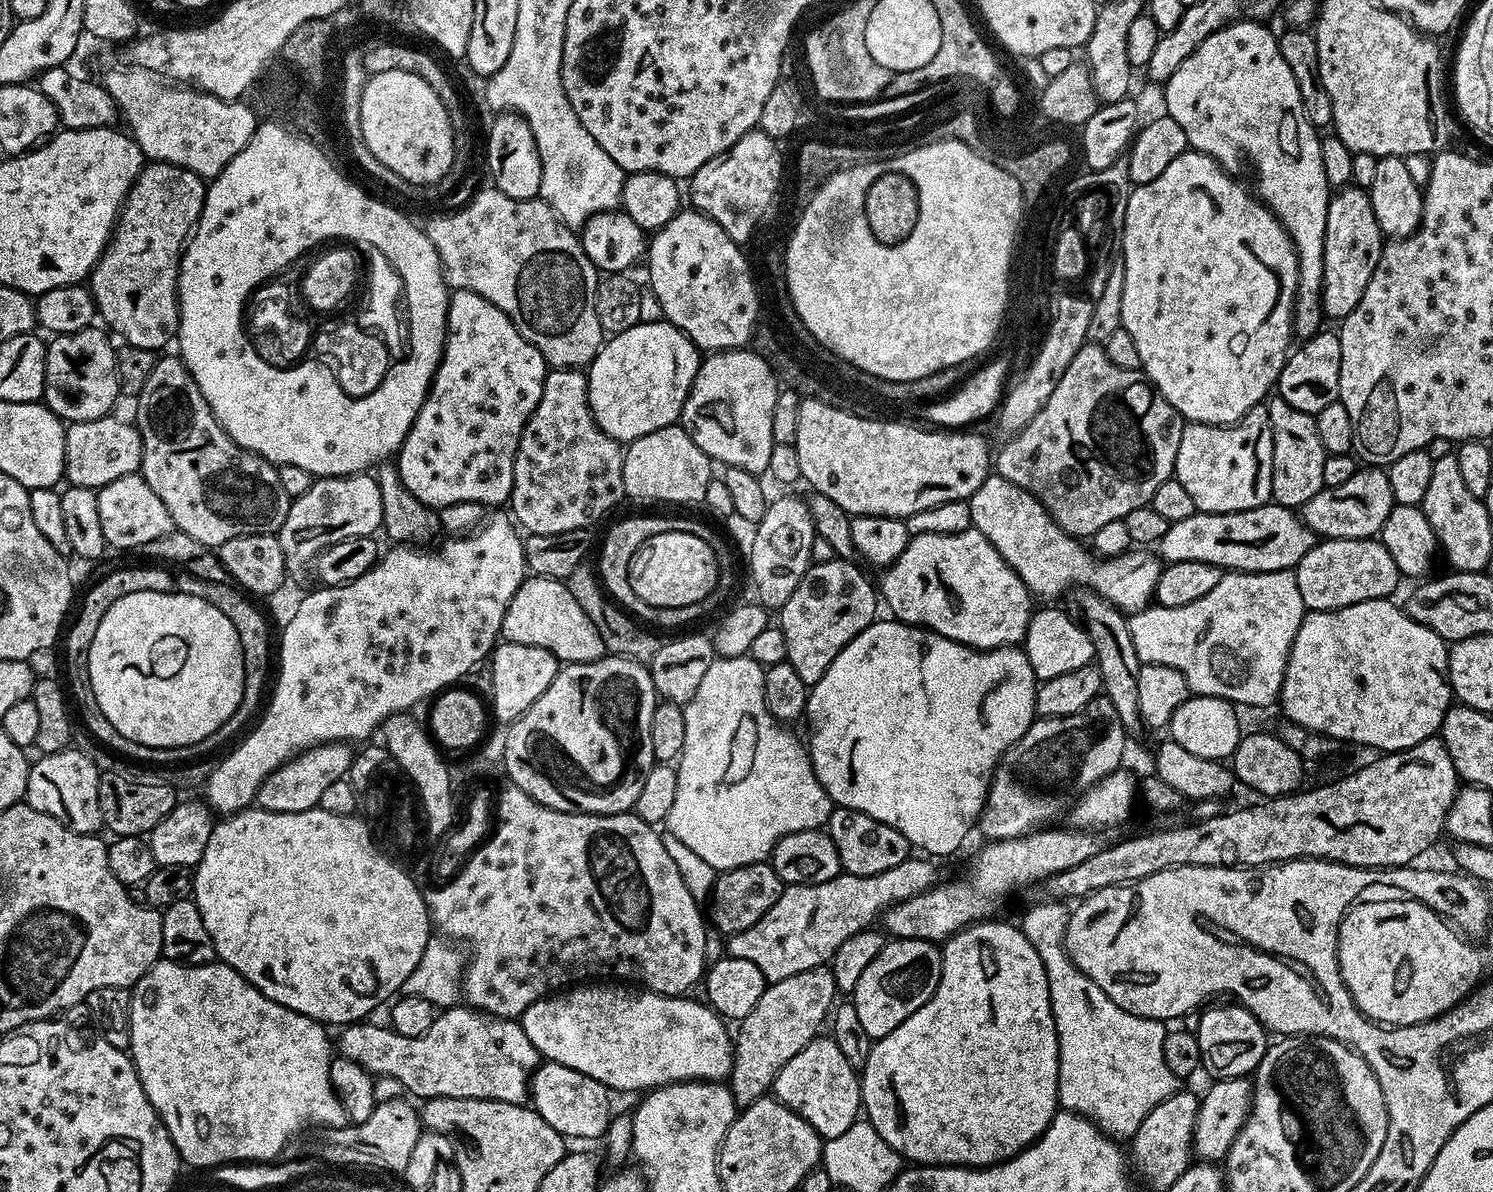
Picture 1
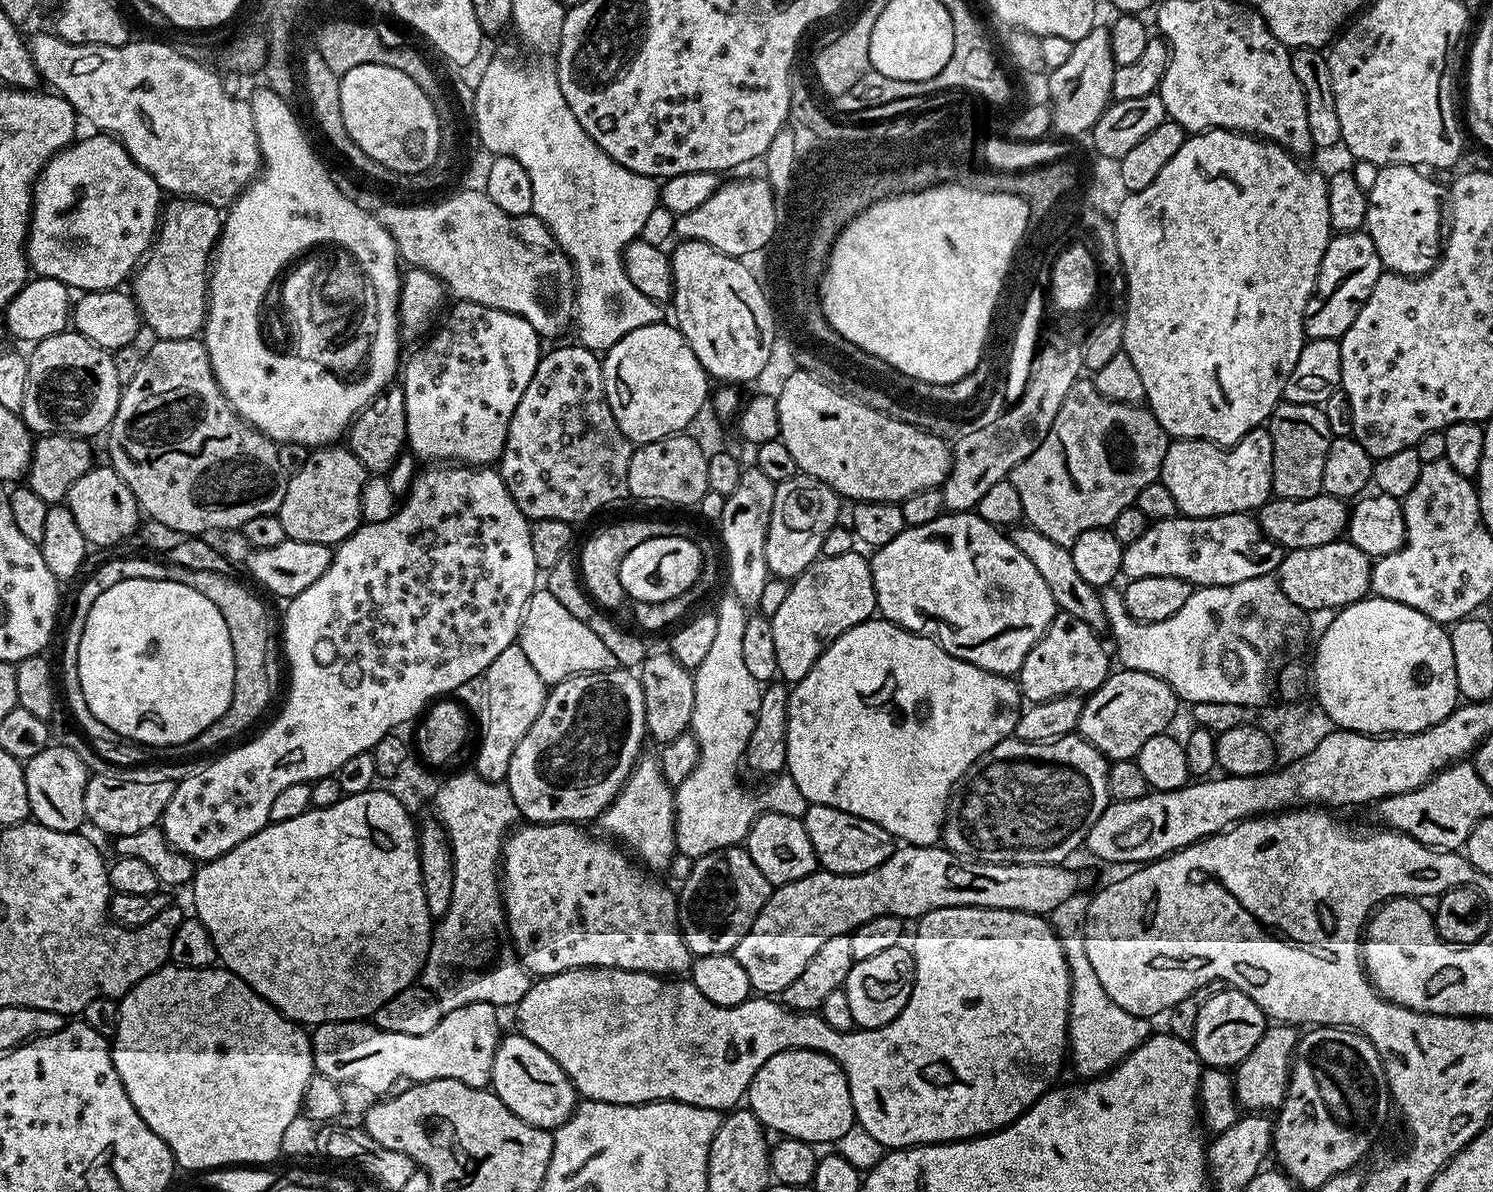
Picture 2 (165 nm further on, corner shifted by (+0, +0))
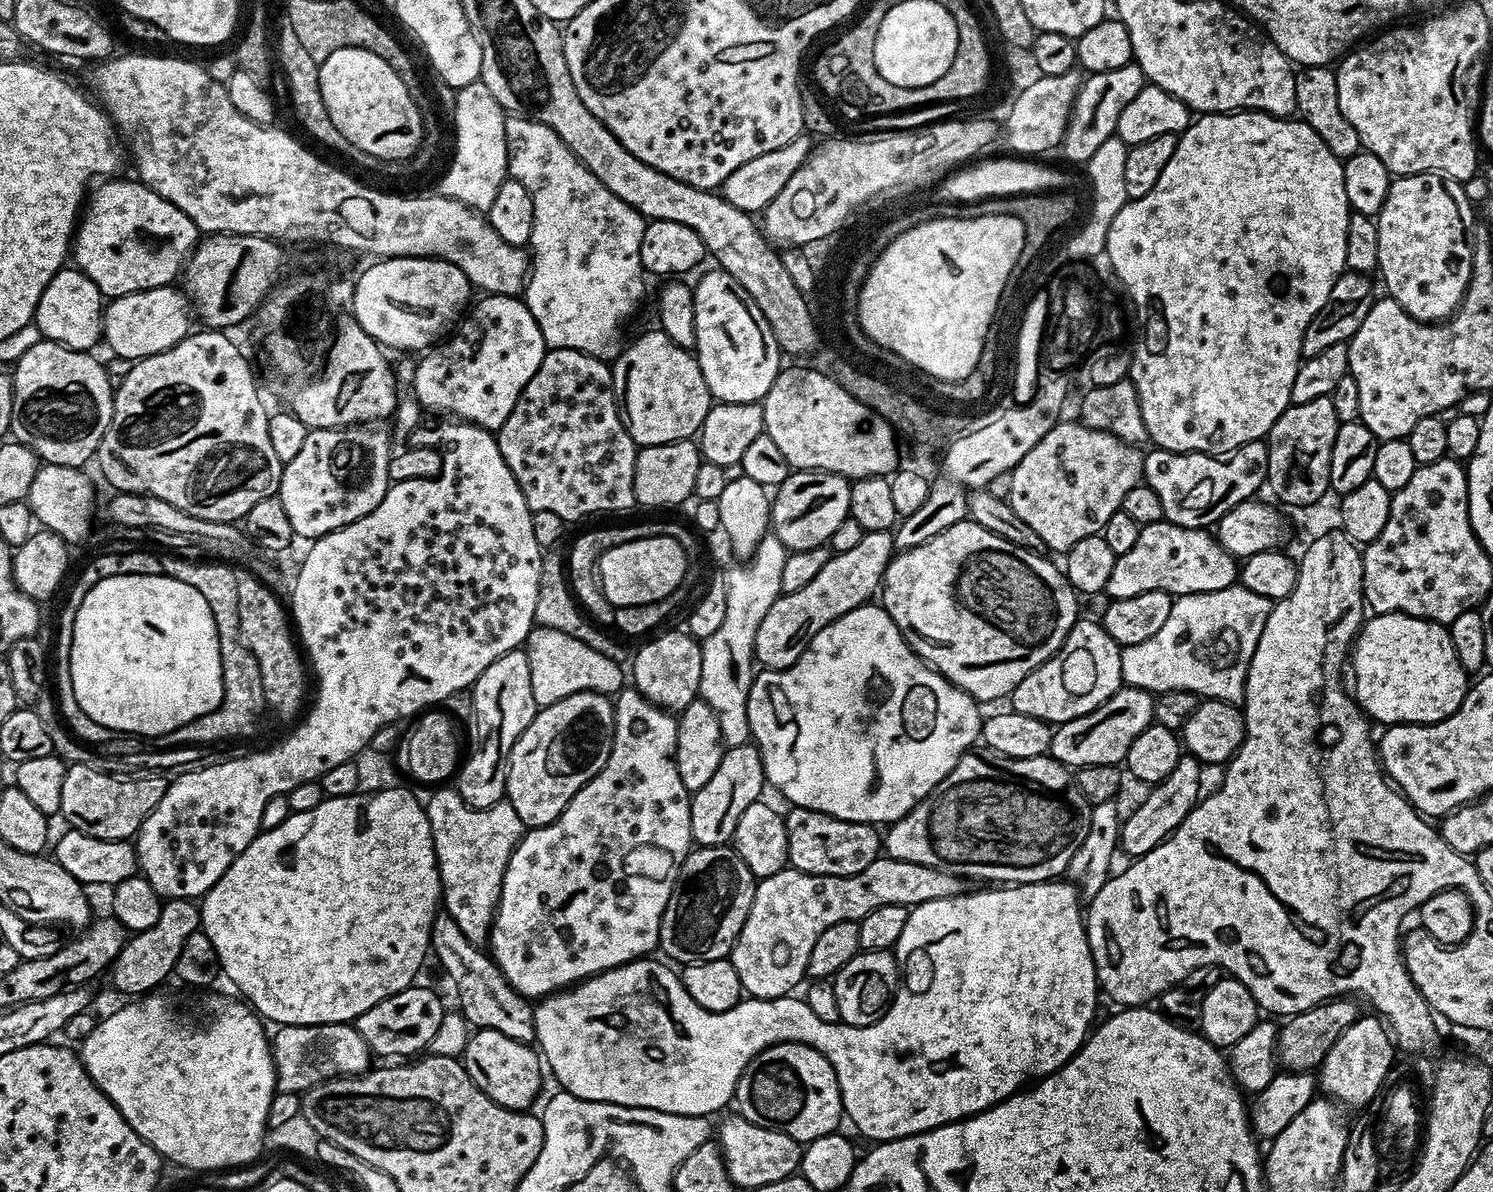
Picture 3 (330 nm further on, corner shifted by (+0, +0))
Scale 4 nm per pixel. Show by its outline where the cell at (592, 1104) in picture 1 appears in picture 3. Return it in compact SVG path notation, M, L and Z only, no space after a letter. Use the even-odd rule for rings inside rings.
M477 1028L471 1034L473 1036L464 1048L462 1063L472 1081L504 1108L531 1109L546 1077L539 1051L532 1044L514 1042L506 1038L506 1034L498 1034L498 1030Z

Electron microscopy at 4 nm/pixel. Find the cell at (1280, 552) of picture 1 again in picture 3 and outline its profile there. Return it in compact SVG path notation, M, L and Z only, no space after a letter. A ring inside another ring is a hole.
M1163 519L1143 525L1133 548L1117 556L1104 592L1113 600L1134 598L1134 594L1146 594L1146 590L1162 590L1175 598L1186 594L1206 594L1210 590L1226 590L1237 580L1237 557L1230 555L1211 531L1183 528Z

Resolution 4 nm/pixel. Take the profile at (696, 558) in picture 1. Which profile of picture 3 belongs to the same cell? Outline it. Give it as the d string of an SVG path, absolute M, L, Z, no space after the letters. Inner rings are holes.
M651 536L636 541L622 542L600 556L598 579L604 597L613 609L622 606L642 606L646 602L658 602L682 582L687 570L687 558L682 545L670 536Z

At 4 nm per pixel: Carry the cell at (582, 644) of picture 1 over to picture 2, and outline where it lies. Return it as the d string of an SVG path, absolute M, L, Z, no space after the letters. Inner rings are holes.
M546 590L533 592L524 608L524 617L520 623L520 635L518 643L522 654L530 658L530 666L538 670L538 678L551 686L561 684L571 676L580 676L583 672L608 672L611 668L617 667L614 654L602 643L602 638L586 626L586 622L578 622L554 594Z

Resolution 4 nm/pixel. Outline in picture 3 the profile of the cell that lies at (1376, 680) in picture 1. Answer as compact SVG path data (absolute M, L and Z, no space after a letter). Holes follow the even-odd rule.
M1378 612L1365 619L1350 649L1350 668L1351 664L1356 675L1354 699L1361 712L1380 726L1433 724L1450 718L1450 714L1462 706L1470 687L1470 674L1462 662L1458 662L1458 654L1454 654L1454 642L1448 628L1401 612Z

